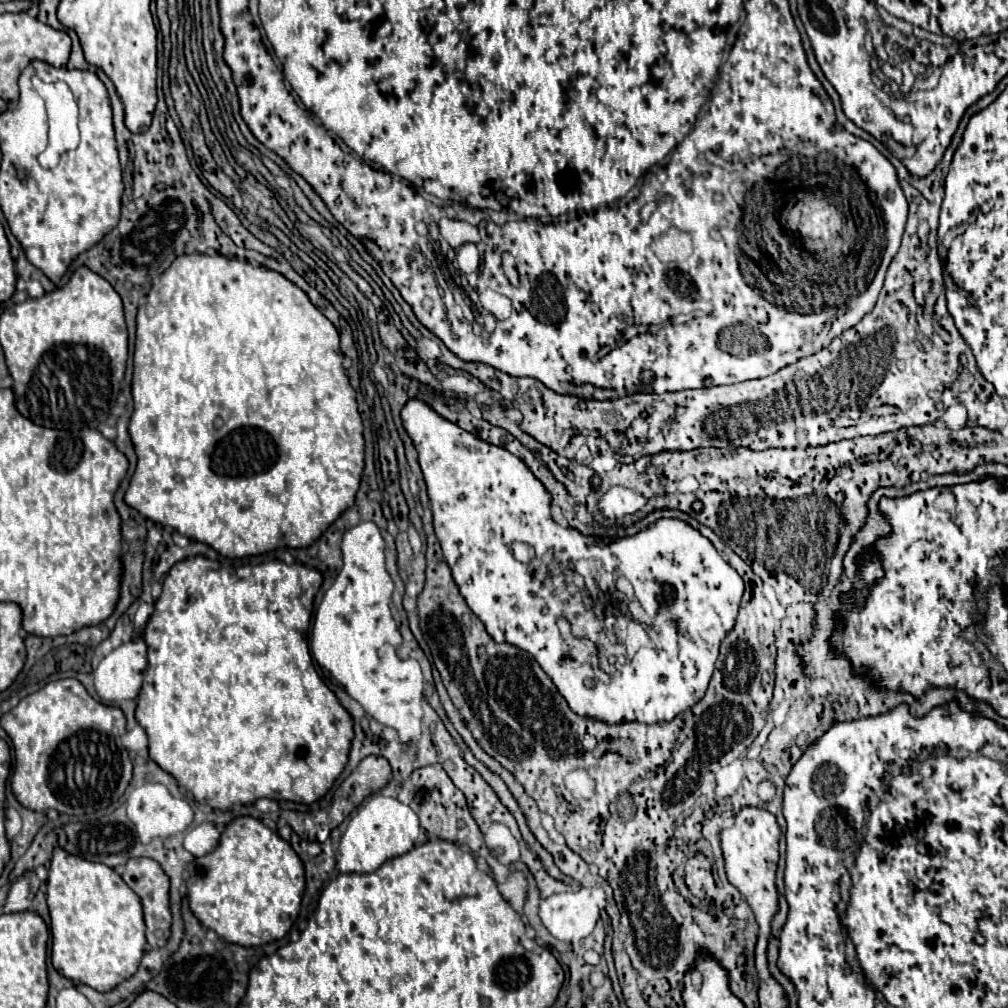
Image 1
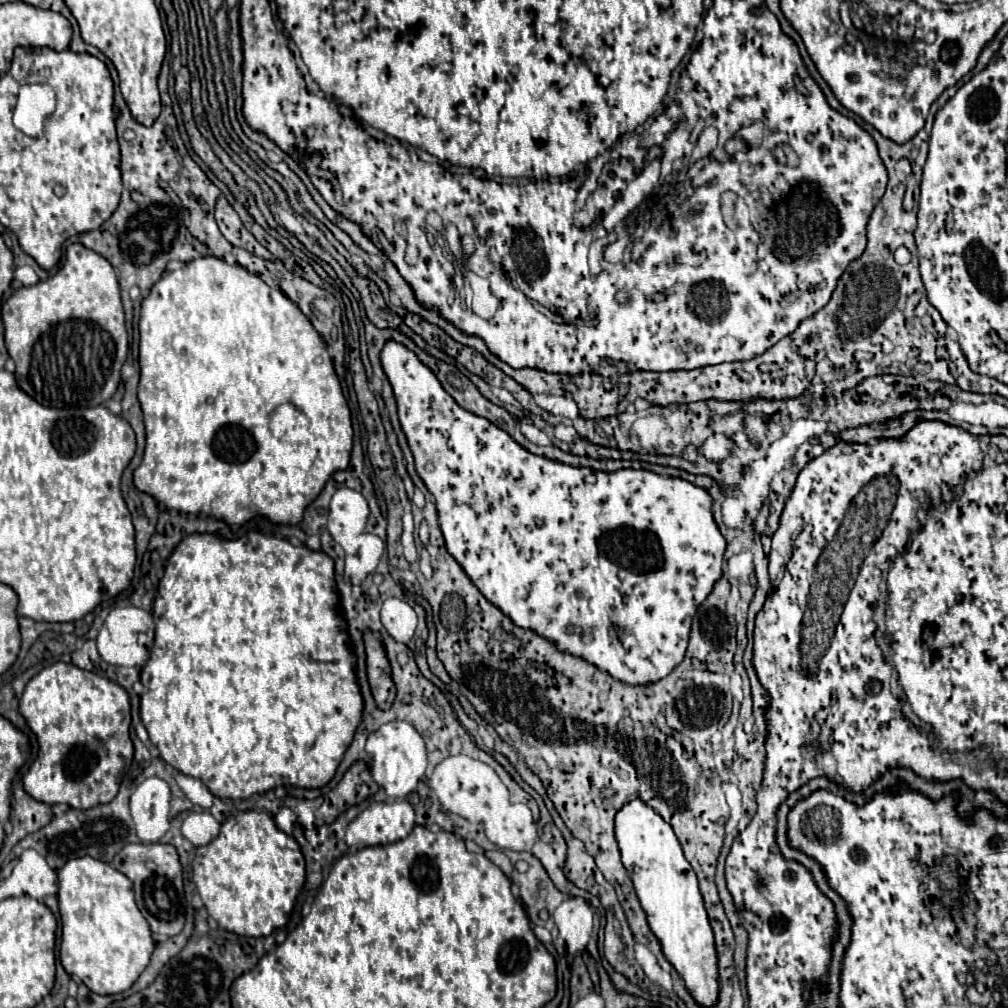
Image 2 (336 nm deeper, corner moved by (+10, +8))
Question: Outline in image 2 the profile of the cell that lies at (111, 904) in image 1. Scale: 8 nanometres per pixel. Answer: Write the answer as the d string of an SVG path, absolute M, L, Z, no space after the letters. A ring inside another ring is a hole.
M90 856L72 858L58 870L58 908L62 918L60 962L96 994L128 990L148 966L154 950L152 932L134 902L132 882L106 862Z

